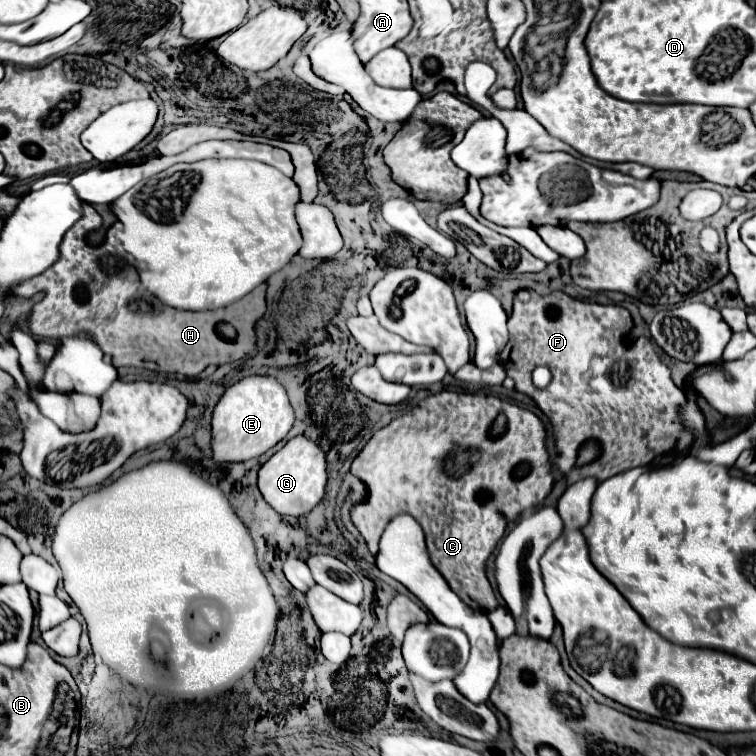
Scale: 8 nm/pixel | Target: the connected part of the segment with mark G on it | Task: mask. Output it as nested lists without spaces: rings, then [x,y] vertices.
[[[297,435],[285,443],[263,467],[259,469],[259,491],[265,501],[281,515],[301,517],[307,515],[325,495],[327,483],[327,461],[323,449],[307,439],[305,435]]]

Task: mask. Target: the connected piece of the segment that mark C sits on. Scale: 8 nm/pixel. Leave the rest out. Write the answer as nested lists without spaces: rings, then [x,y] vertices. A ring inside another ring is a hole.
[[[441,391],[429,395],[419,401],[419,405],[415,405],[411,411],[403,413],[401,417],[379,429],[355,457],[351,473],[367,487],[365,501],[353,505],[351,509],[351,521],[363,535],[371,555],[379,551],[379,539],[385,525],[397,513],[409,513],[421,523],[425,535],[429,537],[429,557],[433,567],[469,607],[487,613],[499,607],[497,595],[487,579],[487,559],[493,555],[497,543],[505,535],[507,525],[515,521],[525,509],[541,505],[553,487],[549,455],[545,451],[545,429],[539,417],[517,405],[503,403],[495,395],[457,391]],[[501,411],[507,415],[505,431],[501,435],[493,435],[489,431]],[[501,451],[509,451],[509,463],[513,463],[513,459],[525,459],[525,463],[531,465],[529,473],[519,475],[519,485],[515,485],[513,471],[501,471]]]

